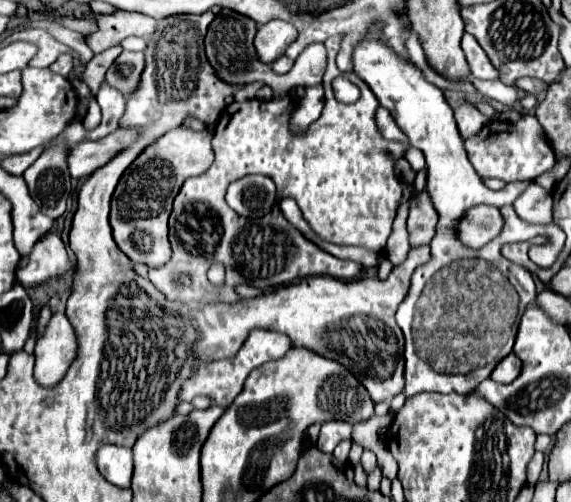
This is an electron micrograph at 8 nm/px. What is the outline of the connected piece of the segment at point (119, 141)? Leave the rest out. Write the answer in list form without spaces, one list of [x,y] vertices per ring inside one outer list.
[[[119,128],[117,132],[109,134],[107,138],[97,140],[97,142],[91,142],[91,140],[79,142],[69,154],[71,176],[75,180],[87,178],[95,170],[99,170],[103,164],[107,164],[111,158],[115,158],[121,150],[125,150],[133,142],[137,142],[137,138],[139,138],[139,130]]]

